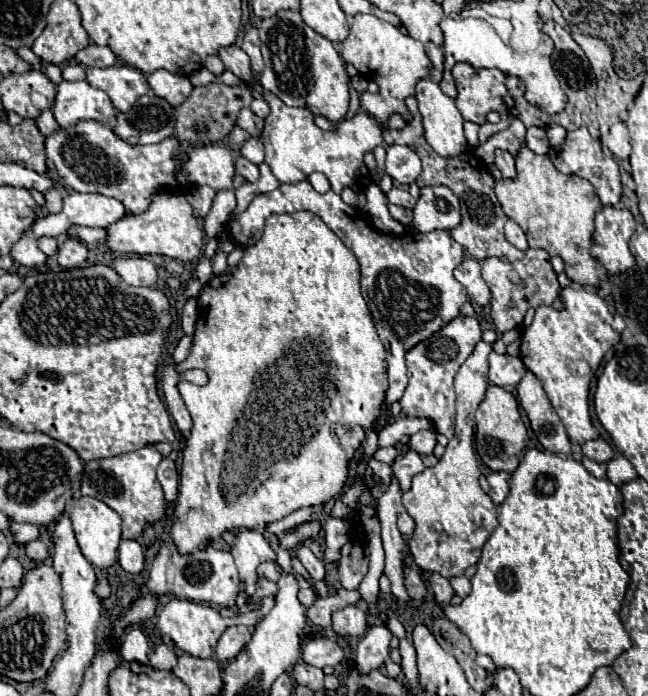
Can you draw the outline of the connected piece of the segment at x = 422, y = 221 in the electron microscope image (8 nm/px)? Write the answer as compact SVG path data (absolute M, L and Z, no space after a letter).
M446 186L422 188L422 196L414 208L412 228L418 232L452 230L462 222L460 202L456 194Z

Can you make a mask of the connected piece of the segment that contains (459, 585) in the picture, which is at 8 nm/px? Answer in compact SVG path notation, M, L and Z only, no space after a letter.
M456 576L456 578L450 578L450 584L452 584L454 592L456 592L460 598L468 596L468 592L472 590L472 586L470 586L470 580L468 580L466 576Z

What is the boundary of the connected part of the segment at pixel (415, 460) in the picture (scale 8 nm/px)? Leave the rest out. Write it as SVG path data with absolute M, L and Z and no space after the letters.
M408 450L404 456L396 458L394 464L392 464L392 472L394 472L394 478L398 480L400 484L400 490L406 492L410 488L410 482L412 482L412 476L422 472L424 470L424 464L420 460L420 454L414 452L414 450Z

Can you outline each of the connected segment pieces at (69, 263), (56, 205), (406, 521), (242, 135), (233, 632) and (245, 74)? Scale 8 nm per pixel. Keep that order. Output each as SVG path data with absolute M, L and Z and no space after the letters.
M68 236L68 240L64 240L58 250L58 264L62 268L78 268L86 262L86 256L88 248L78 238Z
M52 186L46 192L46 208L50 214L58 214L62 210L62 188L60 186Z
M402 512L402 514L398 516L398 530L400 530L404 536L412 536L412 532L414 532L414 520L410 518L408 512Z
M236 126L236 128L230 132L230 136L228 136L228 140L230 140L230 148L232 148L232 150L240 150L242 144L244 144L248 138L250 138L248 132L244 132L242 128Z
M230 626L218 640L216 658L220 662L232 660L244 648L244 644L248 644L250 638L252 638L252 634L250 634L250 630L246 626Z
M228 46L228 48L220 48L218 56L224 62L226 70L230 70L234 76L244 80L242 84L250 84L252 68L250 68L250 58L244 50L240 50L238 46Z

